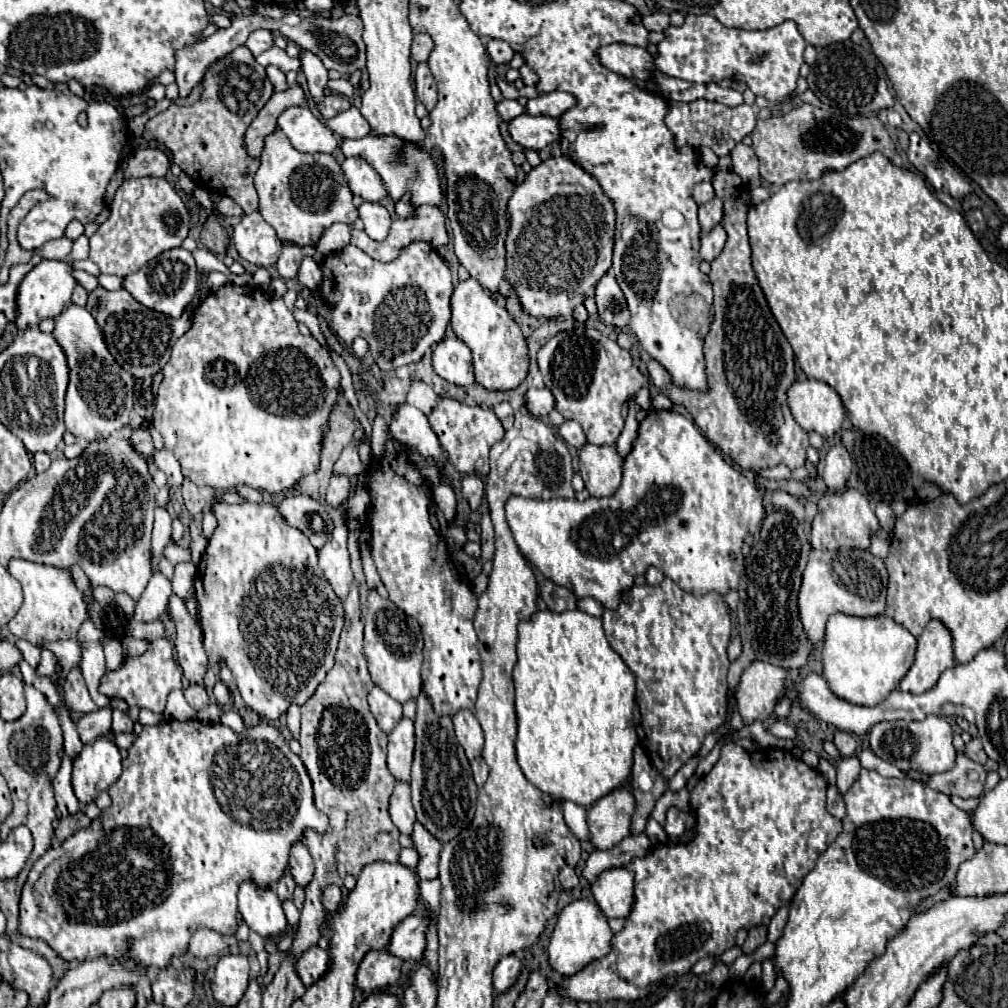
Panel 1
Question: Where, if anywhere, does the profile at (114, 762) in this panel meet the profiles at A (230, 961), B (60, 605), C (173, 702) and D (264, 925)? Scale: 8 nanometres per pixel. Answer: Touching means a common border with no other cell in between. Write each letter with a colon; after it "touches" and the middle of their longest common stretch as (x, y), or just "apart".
A: apart
B: apart
C: apart
D: apart

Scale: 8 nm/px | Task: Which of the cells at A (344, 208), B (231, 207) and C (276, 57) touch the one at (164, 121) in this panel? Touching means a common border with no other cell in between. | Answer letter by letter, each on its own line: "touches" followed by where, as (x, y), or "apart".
A: touches (254, 184)
B: touches (235, 201)
C: touches (259, 63)

